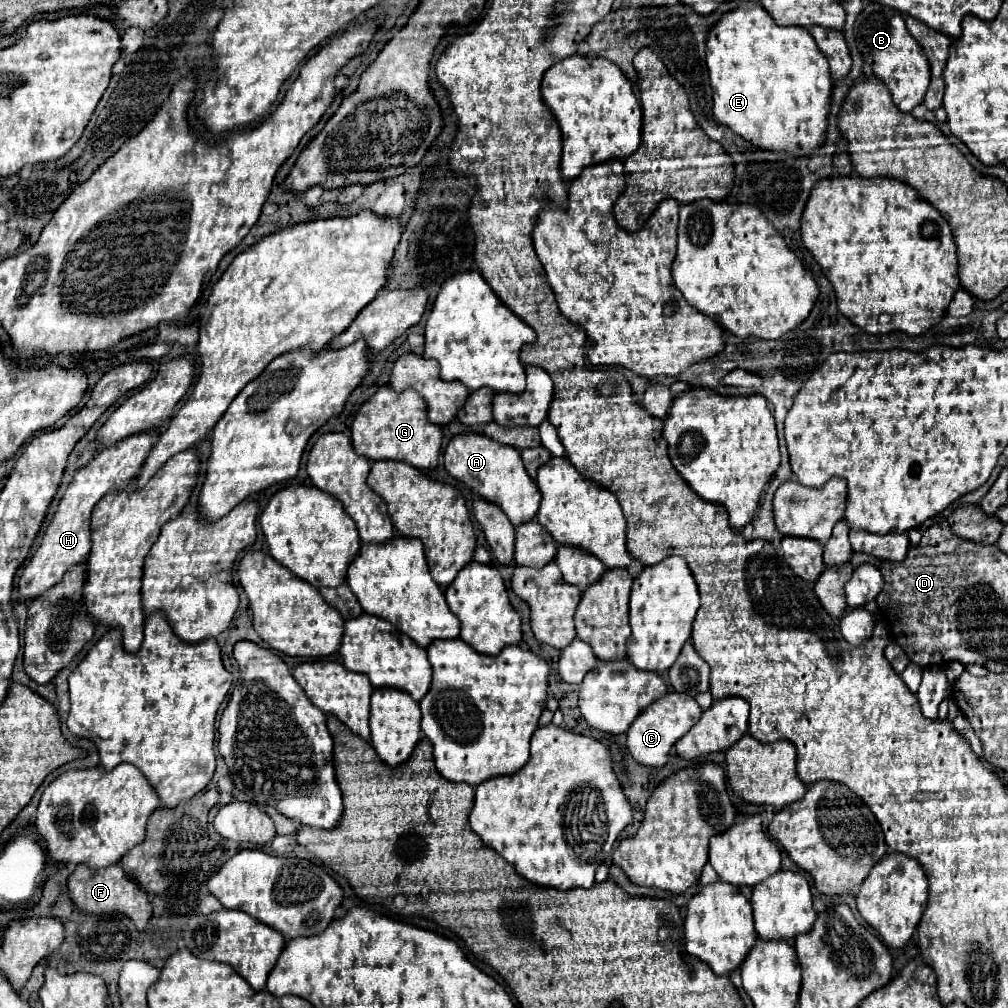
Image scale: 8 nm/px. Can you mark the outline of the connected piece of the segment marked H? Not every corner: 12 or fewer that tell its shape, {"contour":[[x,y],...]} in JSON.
{"contour":[[159,431],[113,443],[69,483],[25,563],[27,601],[89,555],[97,501],[137,477]]}

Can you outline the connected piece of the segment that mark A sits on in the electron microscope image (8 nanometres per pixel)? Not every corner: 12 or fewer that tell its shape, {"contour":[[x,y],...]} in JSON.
{"contour":[[479,433],[447,443],[449,475],[501,507],[535,519],[541,493],[517,449]]}

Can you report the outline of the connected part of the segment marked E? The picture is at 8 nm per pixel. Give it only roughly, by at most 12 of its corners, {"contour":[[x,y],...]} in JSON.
{"contour":[[759,1],[707,37],[713,117],[815,155],[833,79],[807,29]]}

